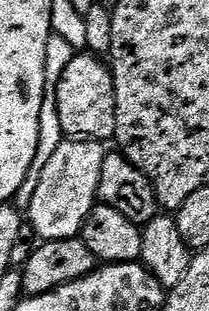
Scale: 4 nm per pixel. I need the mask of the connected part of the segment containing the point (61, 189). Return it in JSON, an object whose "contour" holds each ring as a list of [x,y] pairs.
{"contour":[[[64,139],[60,143],[41,171],[37,191],[33,194],[31,205],[25,210],[26,220],[31,220],[39,239],[60,241],[79,237],[84,232],[91,209],[97,204],[104,156],[104,146],[96,140]]]}

